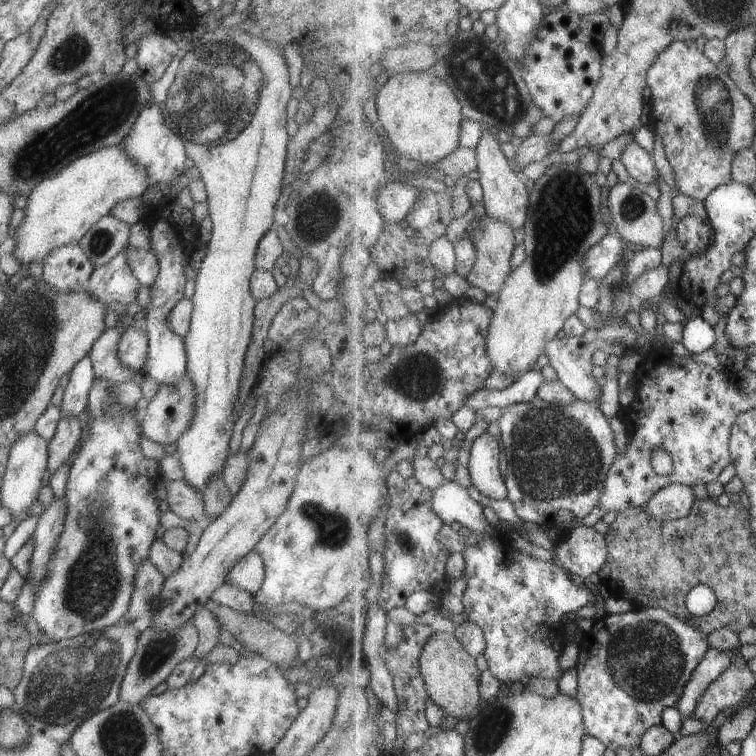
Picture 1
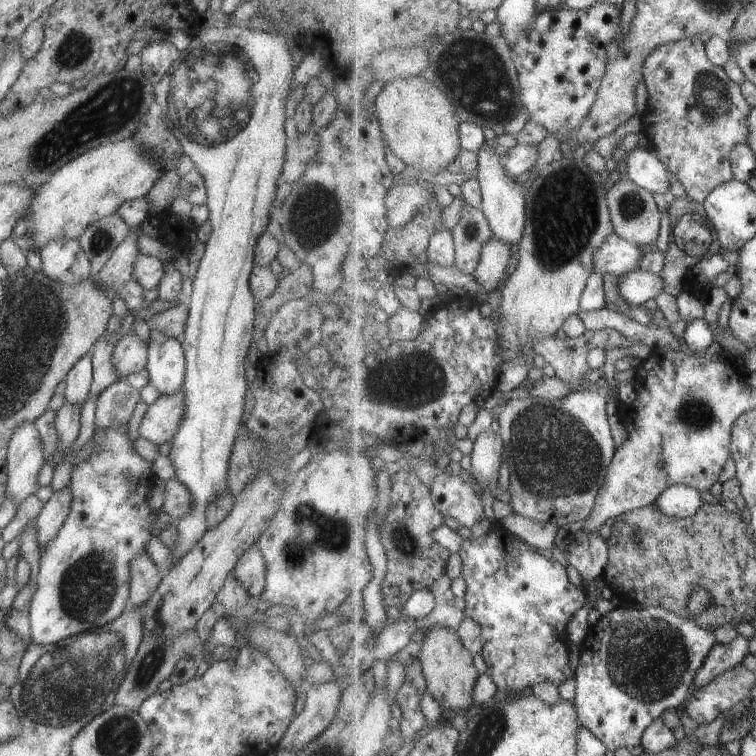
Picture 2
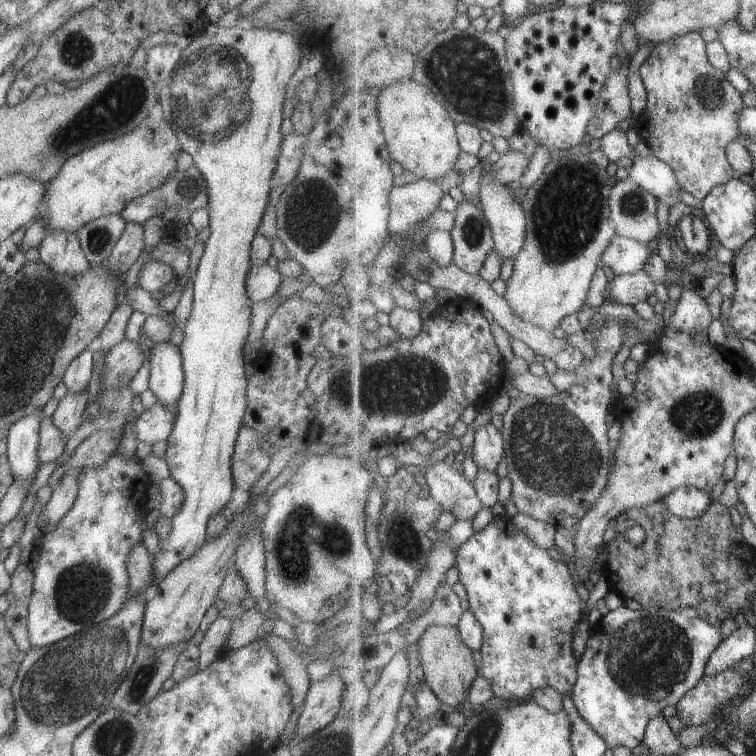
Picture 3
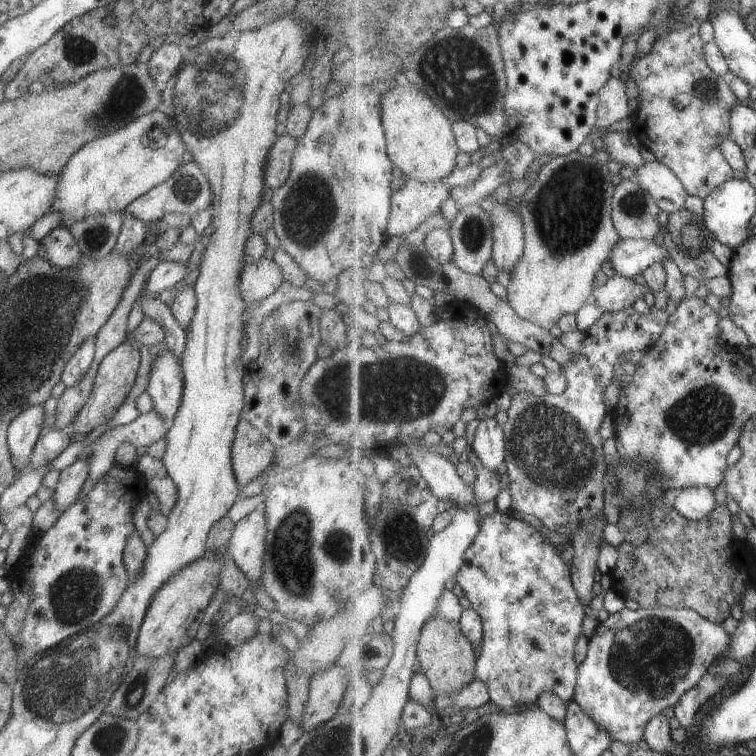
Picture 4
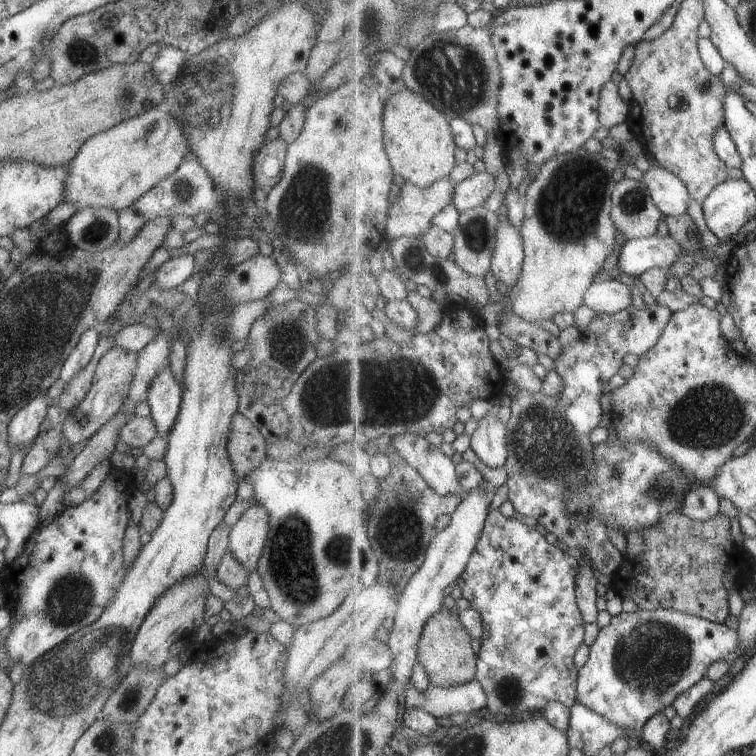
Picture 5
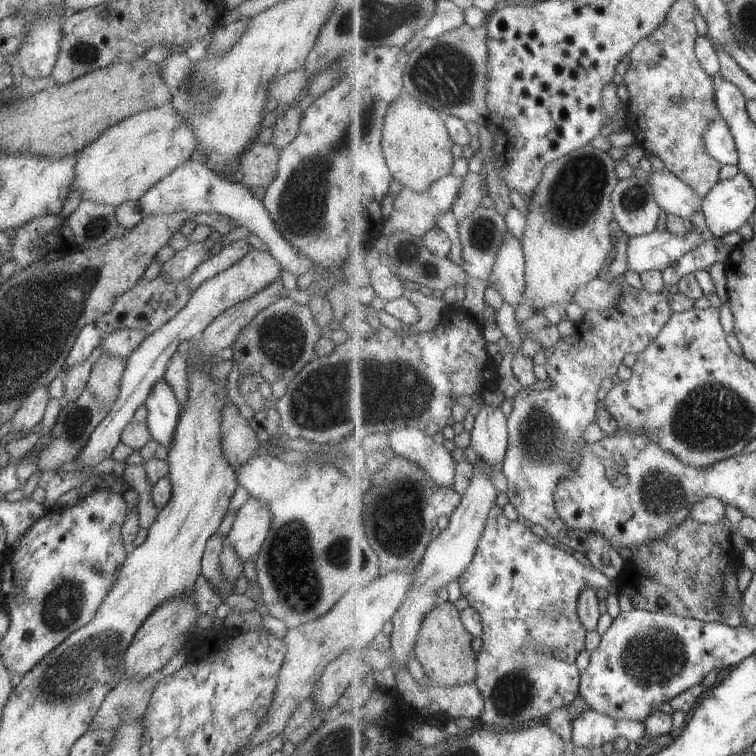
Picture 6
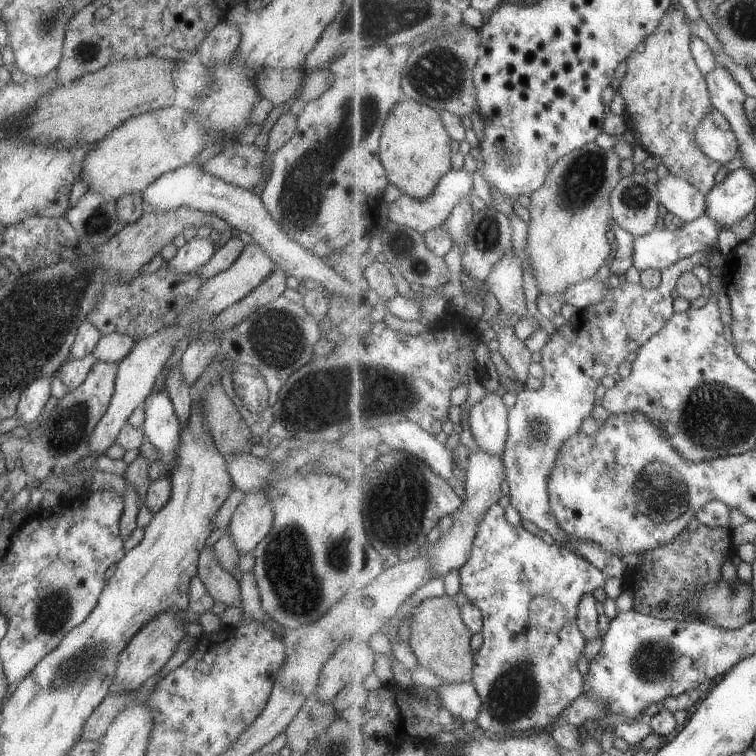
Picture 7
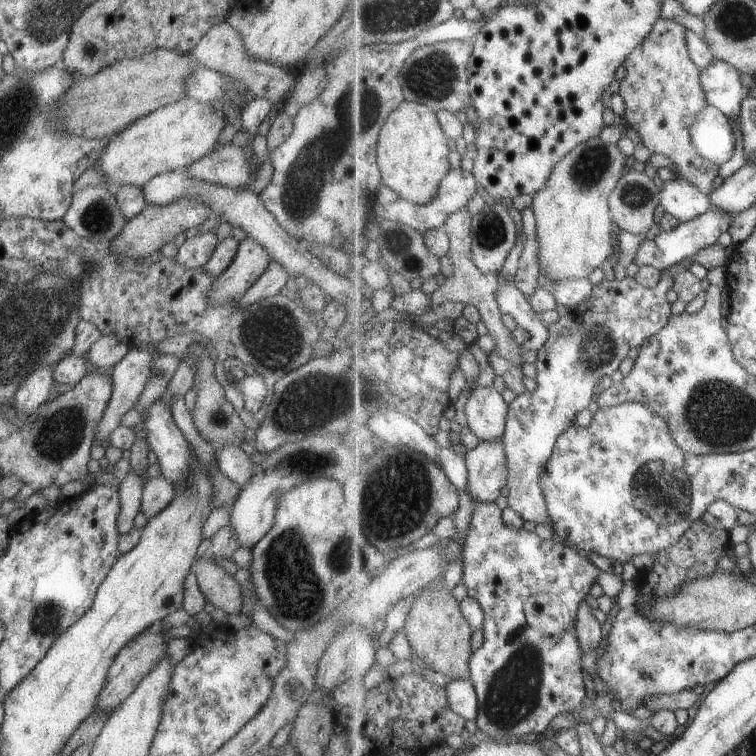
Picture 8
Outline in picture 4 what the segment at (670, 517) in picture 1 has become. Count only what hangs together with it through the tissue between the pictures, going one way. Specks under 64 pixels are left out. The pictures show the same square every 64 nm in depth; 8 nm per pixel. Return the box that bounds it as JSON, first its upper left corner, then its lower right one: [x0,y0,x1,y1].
[673,486,717,521]

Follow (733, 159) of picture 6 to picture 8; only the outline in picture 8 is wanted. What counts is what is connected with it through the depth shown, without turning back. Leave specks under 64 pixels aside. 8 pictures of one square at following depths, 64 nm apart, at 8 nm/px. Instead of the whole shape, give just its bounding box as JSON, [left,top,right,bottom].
[691,104,737,166]

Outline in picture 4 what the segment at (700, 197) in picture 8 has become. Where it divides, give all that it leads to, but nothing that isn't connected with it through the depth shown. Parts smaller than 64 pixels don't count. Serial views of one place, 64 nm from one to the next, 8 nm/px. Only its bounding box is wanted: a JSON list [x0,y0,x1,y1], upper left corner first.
[633,160,688,214]

